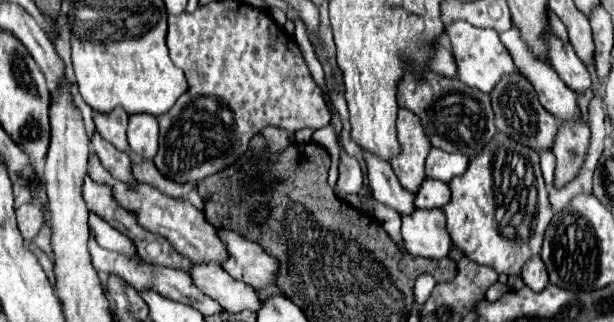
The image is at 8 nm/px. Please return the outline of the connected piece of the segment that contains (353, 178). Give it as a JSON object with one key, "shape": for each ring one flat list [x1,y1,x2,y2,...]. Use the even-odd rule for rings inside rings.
{"shape":[[346,152,340,156,340,178,338,178,338,188,344,194,360,192,364,186,364,176,360,170,360,164,356,158,348,156]]}

